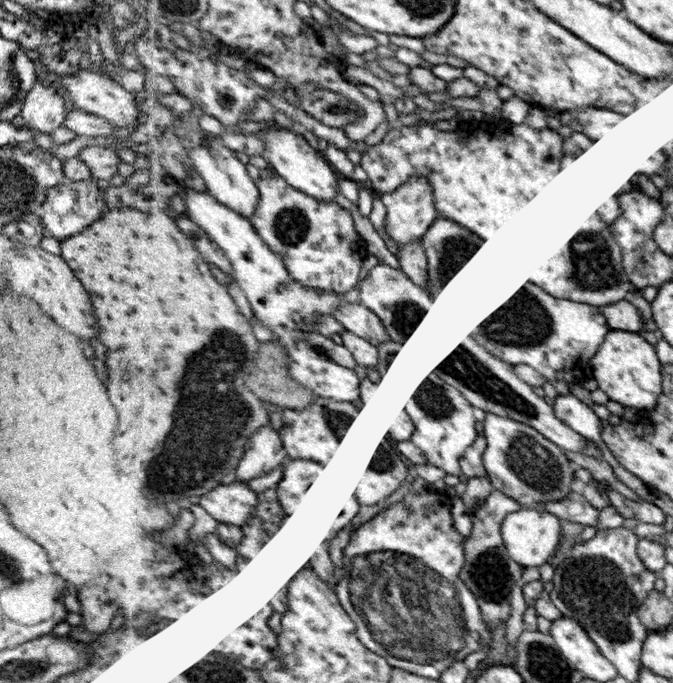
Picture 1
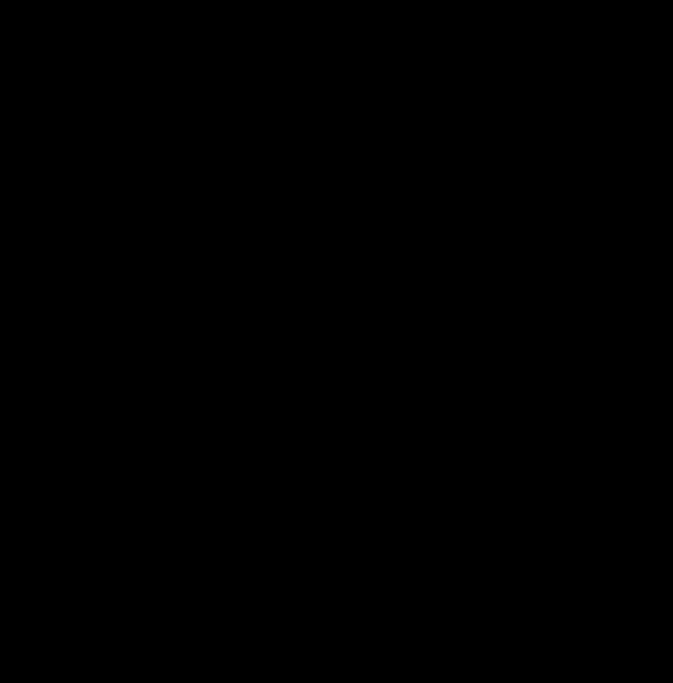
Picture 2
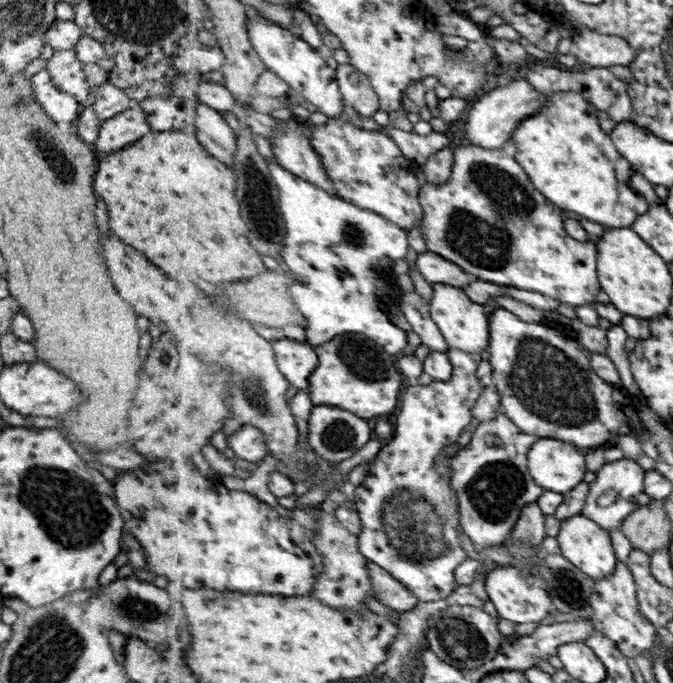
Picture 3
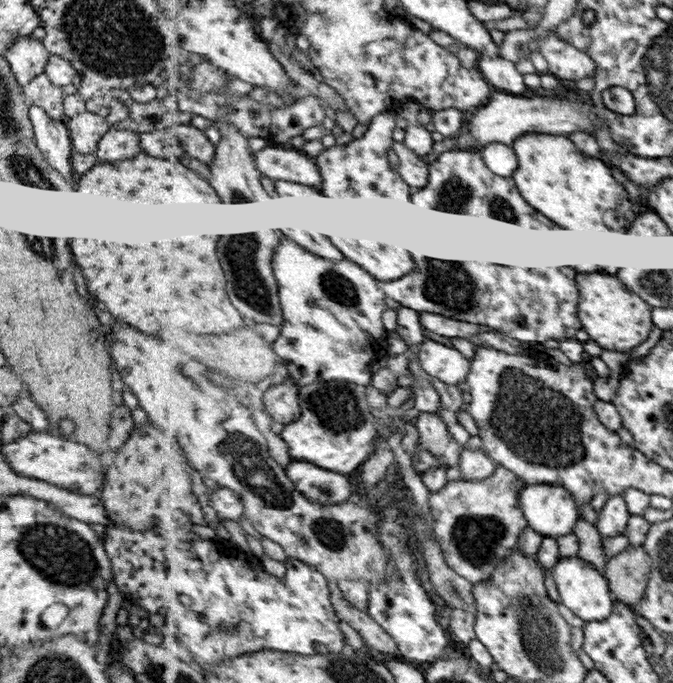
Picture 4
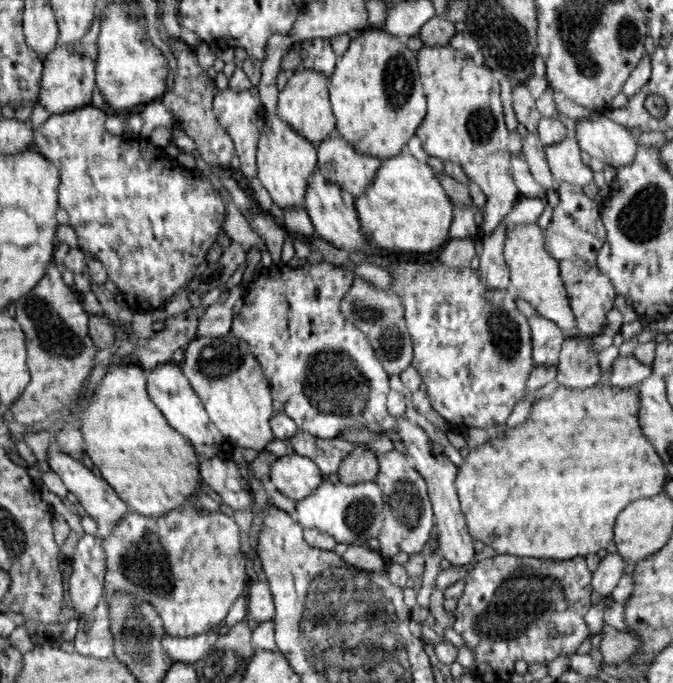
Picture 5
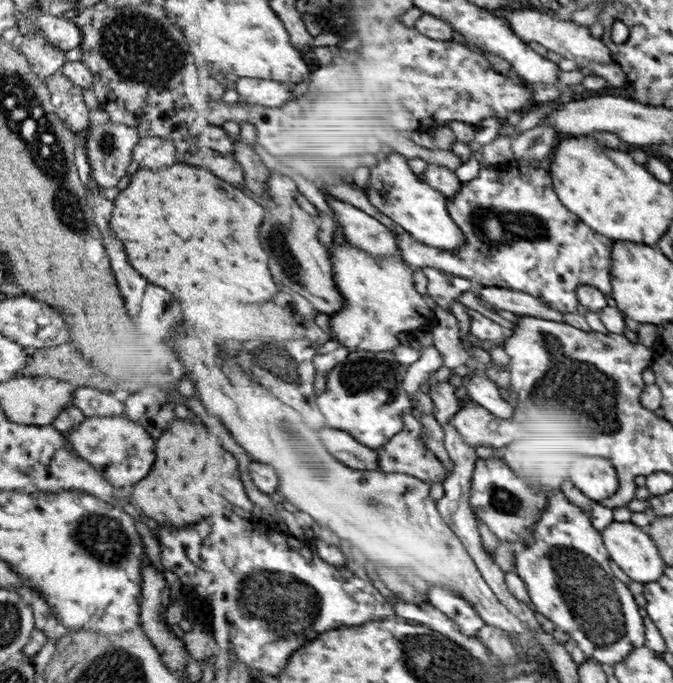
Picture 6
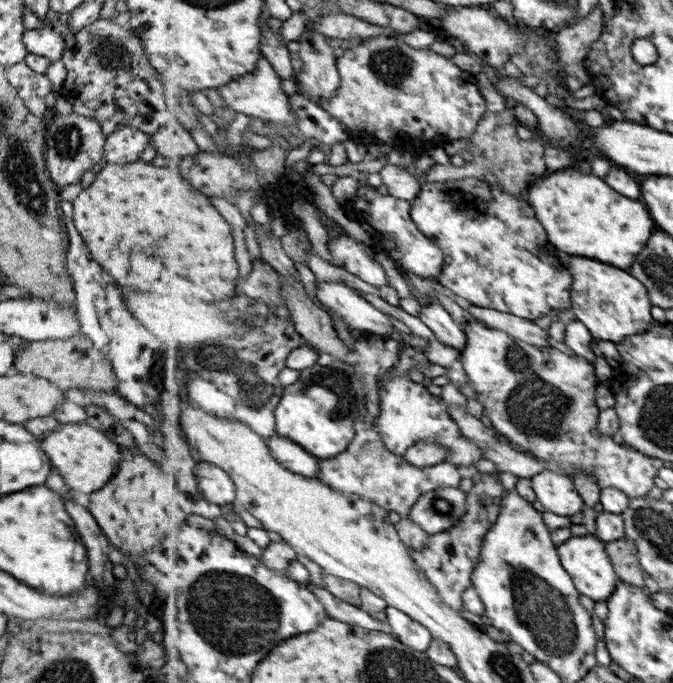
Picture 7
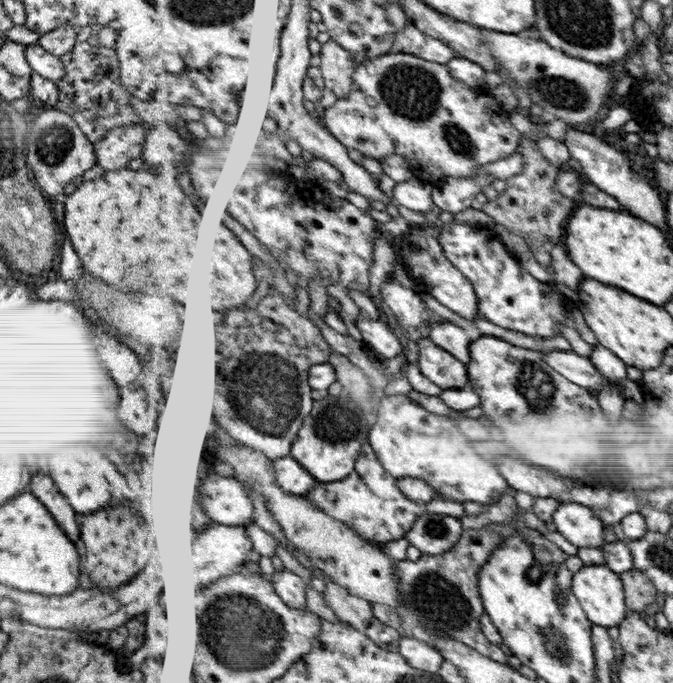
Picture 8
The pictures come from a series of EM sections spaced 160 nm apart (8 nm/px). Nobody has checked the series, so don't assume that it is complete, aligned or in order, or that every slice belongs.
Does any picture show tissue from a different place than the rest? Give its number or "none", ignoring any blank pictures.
5

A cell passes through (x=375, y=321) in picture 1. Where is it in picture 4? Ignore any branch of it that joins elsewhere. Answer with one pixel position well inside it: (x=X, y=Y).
(x=442, y=325)

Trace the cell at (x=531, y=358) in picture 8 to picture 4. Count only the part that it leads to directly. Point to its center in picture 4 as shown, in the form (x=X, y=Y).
(x=559, y=440)

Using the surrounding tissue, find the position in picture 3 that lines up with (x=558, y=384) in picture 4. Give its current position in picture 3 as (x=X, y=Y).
(x=571, y=346)

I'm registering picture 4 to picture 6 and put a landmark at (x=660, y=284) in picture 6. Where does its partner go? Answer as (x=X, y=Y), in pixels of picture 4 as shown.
(x=621, y=314)

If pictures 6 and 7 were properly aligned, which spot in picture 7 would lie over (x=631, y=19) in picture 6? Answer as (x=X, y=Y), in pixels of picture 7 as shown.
(x=602, y=36)

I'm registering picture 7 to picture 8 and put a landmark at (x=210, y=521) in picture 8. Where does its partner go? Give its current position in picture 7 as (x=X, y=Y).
(x=194, y=504)

